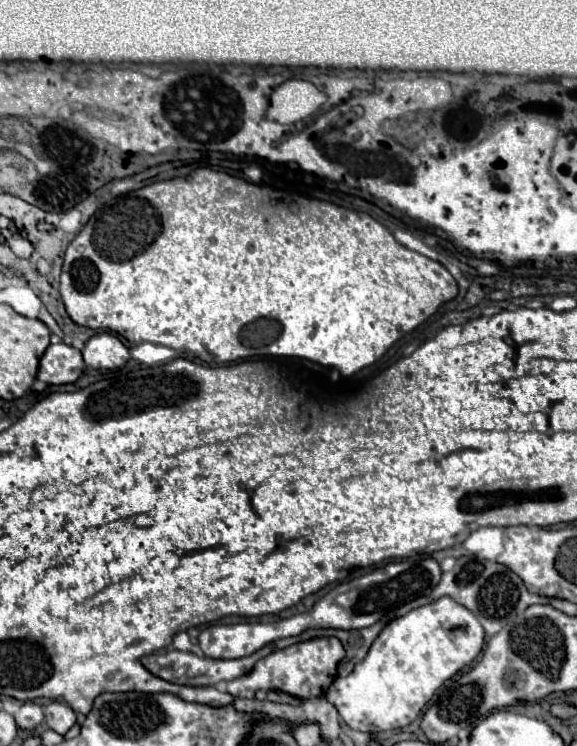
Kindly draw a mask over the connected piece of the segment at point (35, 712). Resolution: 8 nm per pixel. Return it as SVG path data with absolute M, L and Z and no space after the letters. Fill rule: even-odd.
M24 702L14 718L16 718L16 724L22 730L34 730L36 726L40 726L44 722L42 708L38 704L34 704L34 702Z

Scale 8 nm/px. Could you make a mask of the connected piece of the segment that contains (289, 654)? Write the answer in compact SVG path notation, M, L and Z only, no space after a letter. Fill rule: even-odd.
M338 638L308 640L308 642L302 642L302 644L290 646L286 650L272 652L264 660L258 660L258 664L252 668L250 674L228 682L226 692L230 692L234 698L248 698L248 700L254 698L258 688L280 690L280 692L292 694L296 698L320 696L330 686L330 682L336 678L336 666L342 658L344 658L344 648L342 648Z

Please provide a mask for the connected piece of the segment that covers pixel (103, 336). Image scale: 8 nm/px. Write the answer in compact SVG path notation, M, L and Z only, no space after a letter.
M108 332L94 334L86 342L82 356L84 356L84 362L96 370L114 370L124 366L130 360L128 348L120 342L118 336Z

